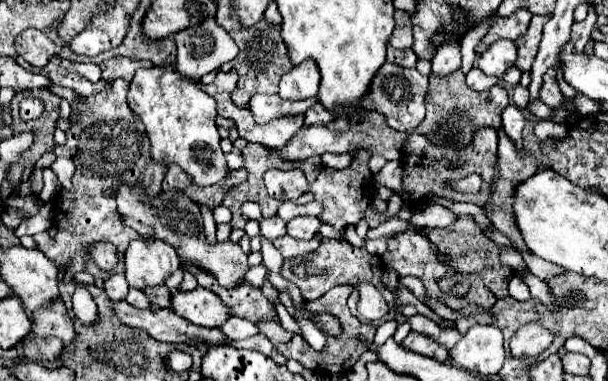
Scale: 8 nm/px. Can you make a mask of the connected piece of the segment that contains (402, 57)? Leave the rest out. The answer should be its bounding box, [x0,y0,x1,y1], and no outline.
[387,43,417,67]

